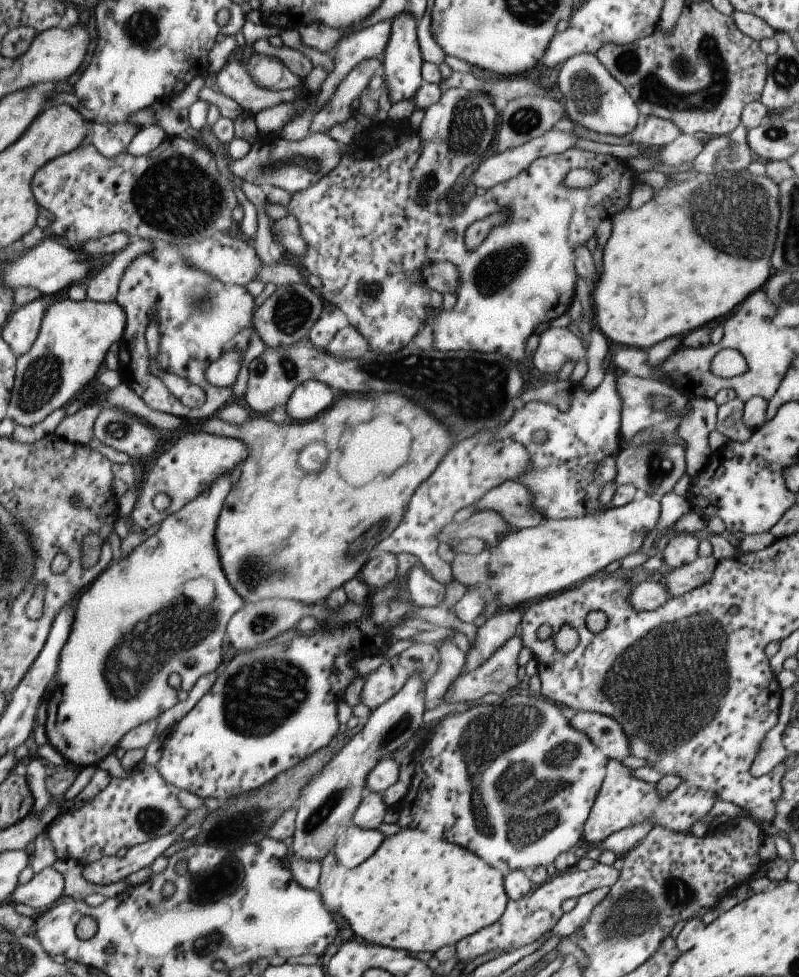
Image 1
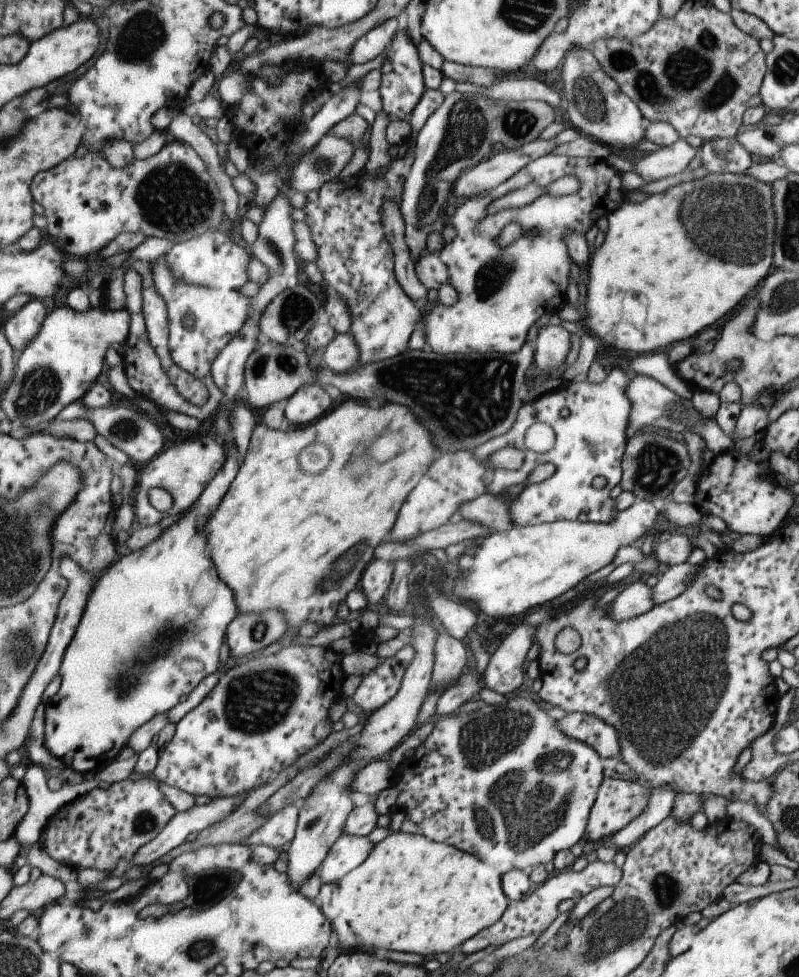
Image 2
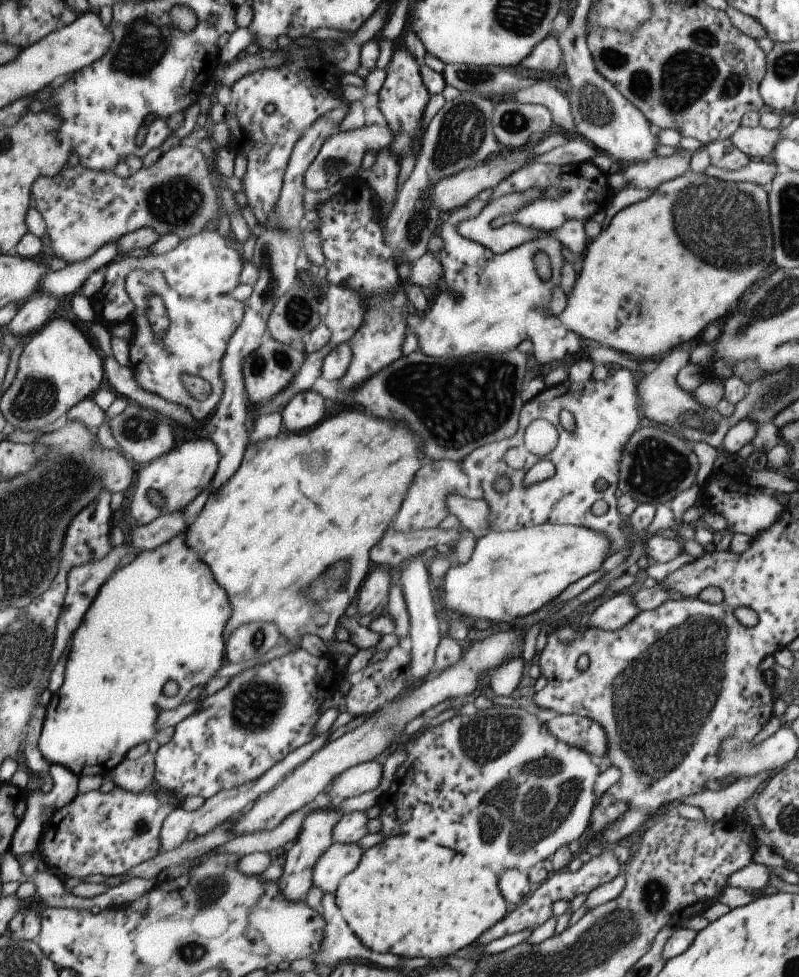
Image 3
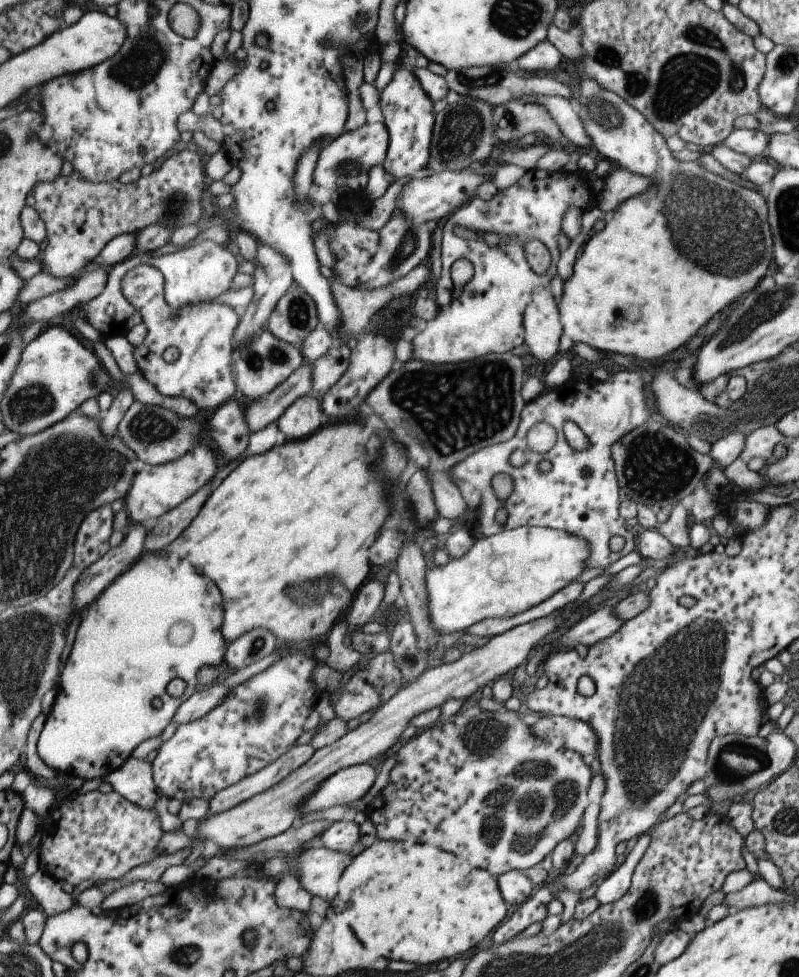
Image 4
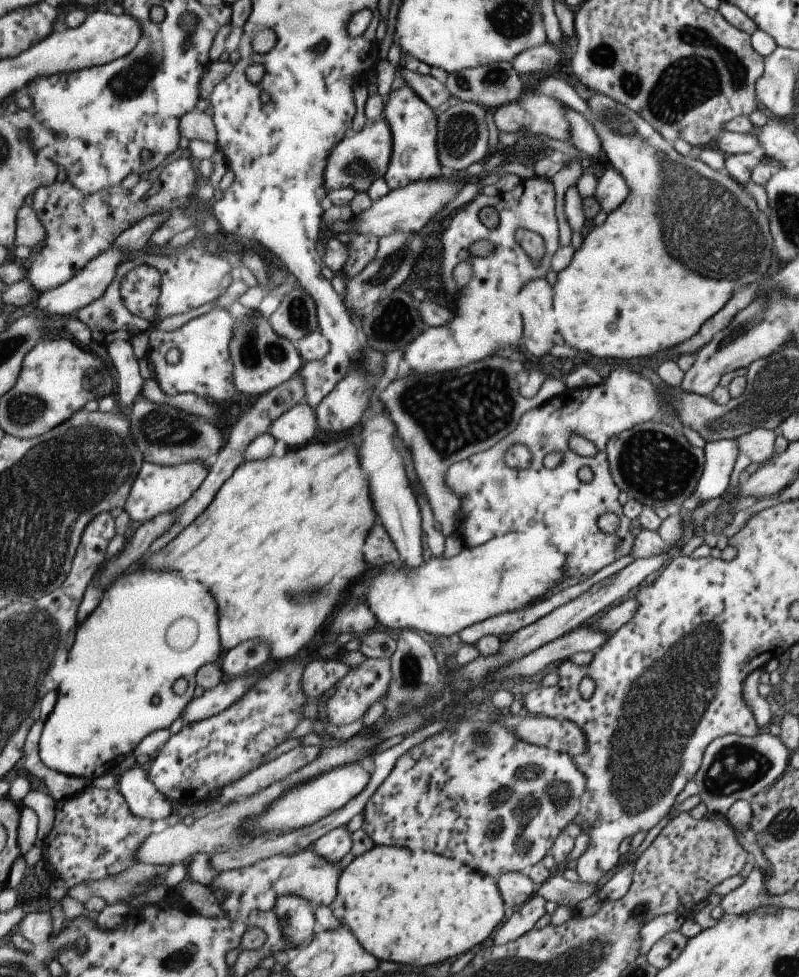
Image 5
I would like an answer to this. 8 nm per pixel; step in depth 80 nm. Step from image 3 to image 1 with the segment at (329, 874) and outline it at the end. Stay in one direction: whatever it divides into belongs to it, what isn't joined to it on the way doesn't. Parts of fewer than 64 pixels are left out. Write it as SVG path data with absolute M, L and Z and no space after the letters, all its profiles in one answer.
M351 825L345 838L337 843L337 858L347 868L357 868L371 858L387 837L378 829L366 829L359 825Z

